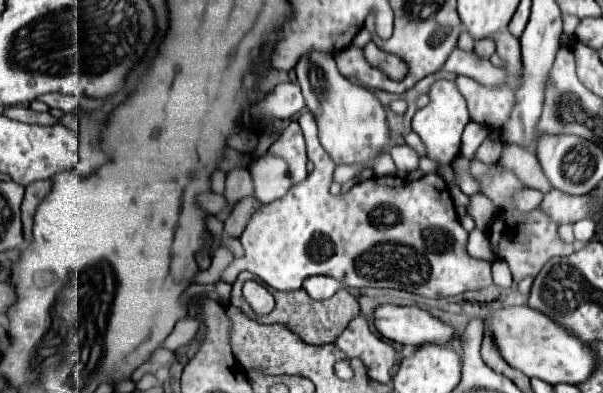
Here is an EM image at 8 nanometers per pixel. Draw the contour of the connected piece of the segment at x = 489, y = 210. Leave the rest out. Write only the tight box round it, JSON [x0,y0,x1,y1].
[468,194,496,230]

